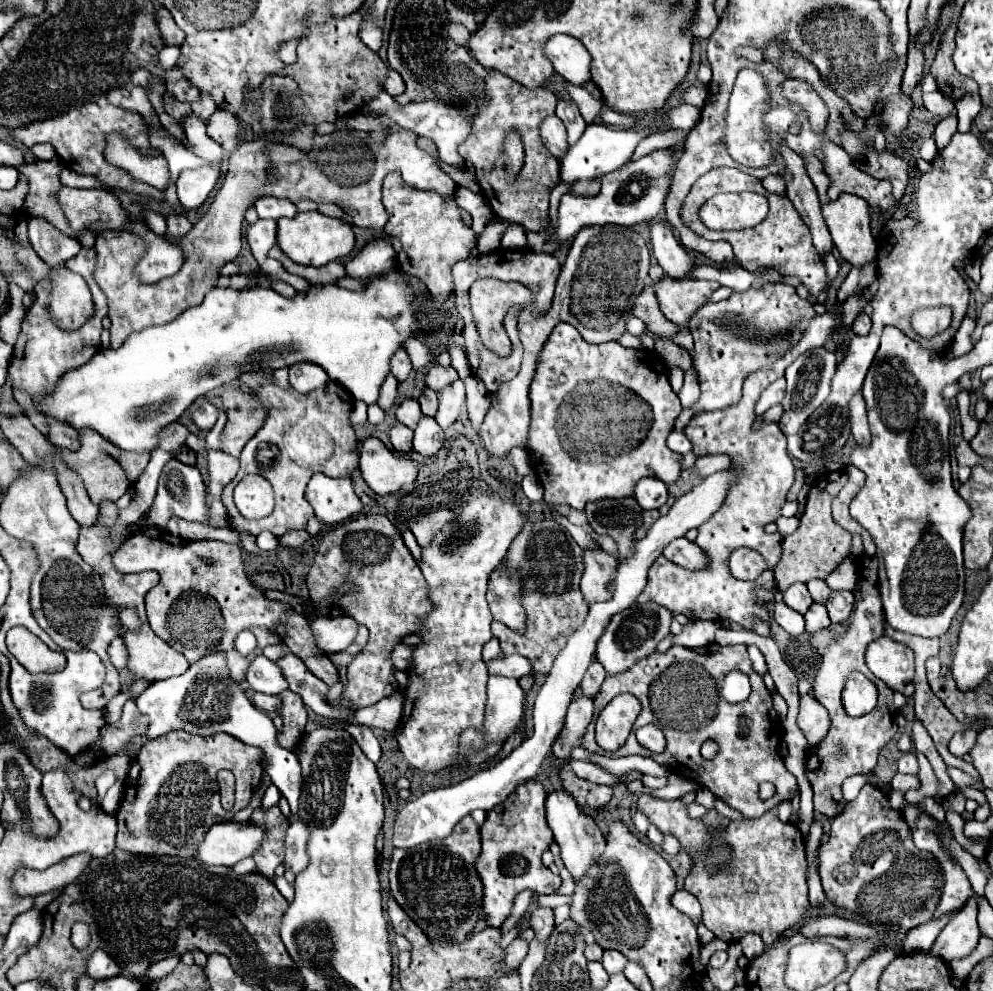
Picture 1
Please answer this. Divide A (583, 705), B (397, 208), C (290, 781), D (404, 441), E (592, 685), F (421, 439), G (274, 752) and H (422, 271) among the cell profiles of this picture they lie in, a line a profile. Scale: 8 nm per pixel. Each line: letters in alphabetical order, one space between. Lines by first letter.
A
B H
C G
D
E
F

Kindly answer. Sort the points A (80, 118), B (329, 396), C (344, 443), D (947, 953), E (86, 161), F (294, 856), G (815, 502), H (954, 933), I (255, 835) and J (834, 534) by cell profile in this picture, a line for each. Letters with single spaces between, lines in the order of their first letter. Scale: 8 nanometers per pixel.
A E
B C
D H
F
G J
I

